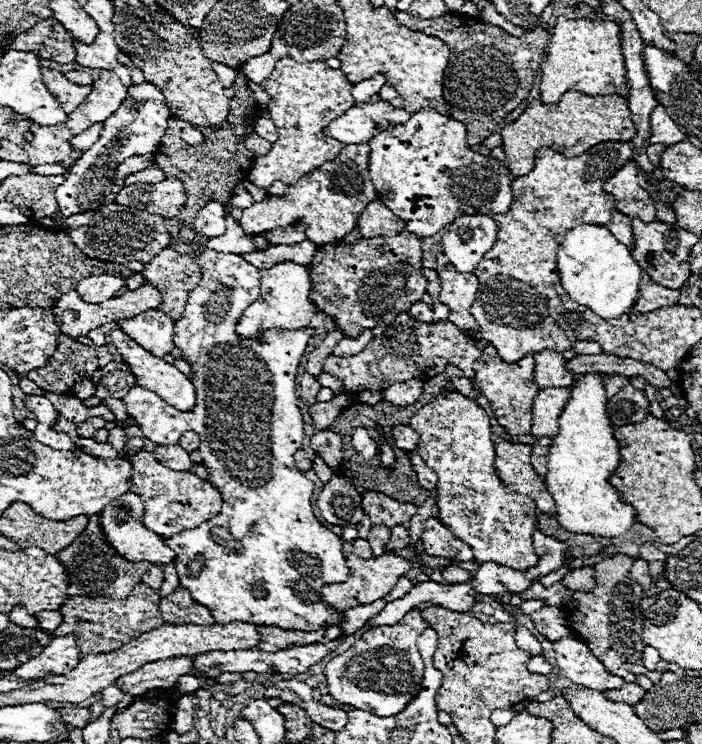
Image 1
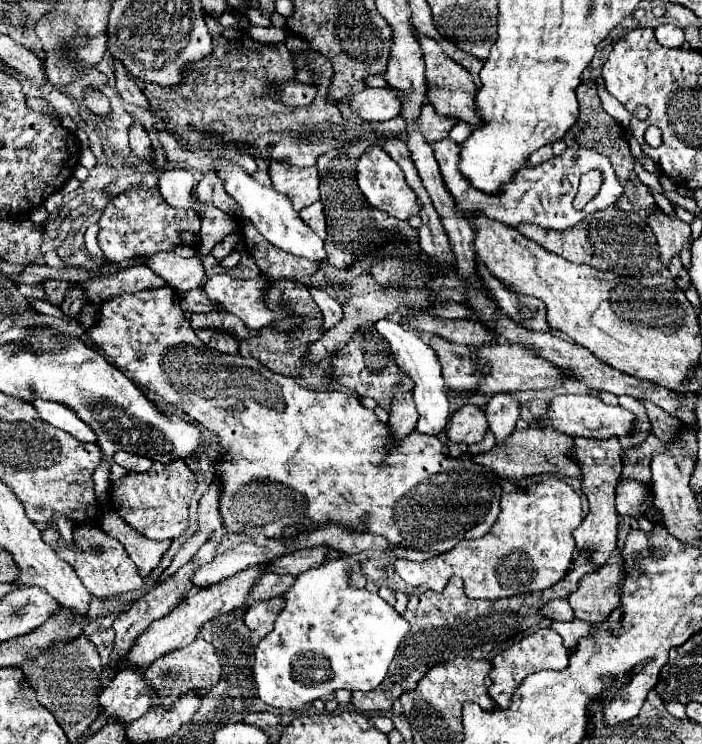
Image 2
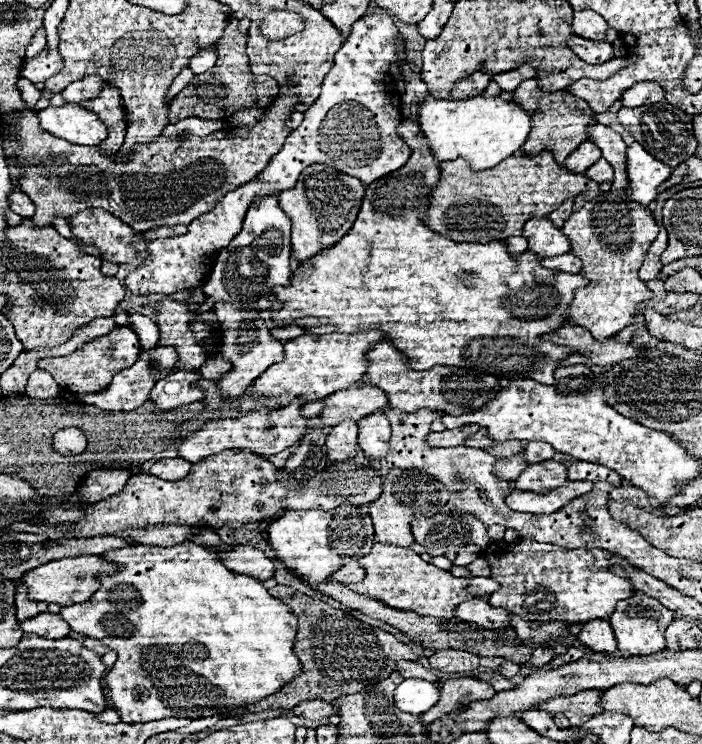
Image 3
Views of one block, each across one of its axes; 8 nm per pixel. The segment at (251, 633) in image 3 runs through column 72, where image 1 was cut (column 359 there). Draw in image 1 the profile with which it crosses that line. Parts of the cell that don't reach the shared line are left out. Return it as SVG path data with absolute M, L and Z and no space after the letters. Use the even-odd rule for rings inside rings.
M214 250L200 252L196 256L196 264L202 270L202 280L198 288L190 292L186 310L182 318L176 322L176 326L170 316L166 316L162 310L156 308L146 310L138 318L122 320L122 330L132 340L140 342L140 346L144 346L148 352L160 358L170 354L176 344L182 350L184 360L192 368L192 378L198 396L196 408L192 412L184 414L174 408L168 408L170 414L164 414L164 402L158 396L148 396L148 390L134 386L122 398L128 416L134 418L134 422L142 428L144 438L148 438L150 442L162 442L164 438L172 442L172 438L176 438L176 432L168 426L176 426L180 436L186 430L194 430L196 434L200 434L202 464L210 472L212 486L216 486L216 490L220 490L224 498L224 510L216 518L212 518L212 522L204 522L204 526L196 526L196 530L184 530L166 540L166 544L176 552L174 564L178 570L180 586L184 586L196 602L208 606L208 610L212 610L212 616L218 624L252 622L256 626L280 626L282 630L304 630L304 632L314 632L318 628L328 628L338 624L344 636L360 632L366 626L366 622L374 618L388 602L394 602L396 598L408 594L412 582L408 578L400 578L392 594L388 594L382 600L382 604L358 606L354 608L354 618L346 618L336 608L324 606L320 602L322 586L344 582L350 570L342 554L342 540L332 530L324 528L312 514L310 498L314 492L314 482L308 480L302 472L298 472L292 460L294 452L300 450L304 440L304 422L302 422L302 412L298 408L294 380L298 374L304 348L310 336L314 336L314 328L292 330L292 332L270 330L268 344L264 344L264 348L262 344L240 340L234 328L244 308L258 300L260 270L238 254L222 254Z

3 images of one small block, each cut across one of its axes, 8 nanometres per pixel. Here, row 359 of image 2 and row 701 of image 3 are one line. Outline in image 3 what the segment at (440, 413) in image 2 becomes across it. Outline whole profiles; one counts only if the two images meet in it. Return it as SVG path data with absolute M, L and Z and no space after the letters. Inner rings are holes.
M406 678L394 690L394 702L402 712L408 714L424 714L430 710L440 698L440 690L426 680Z

